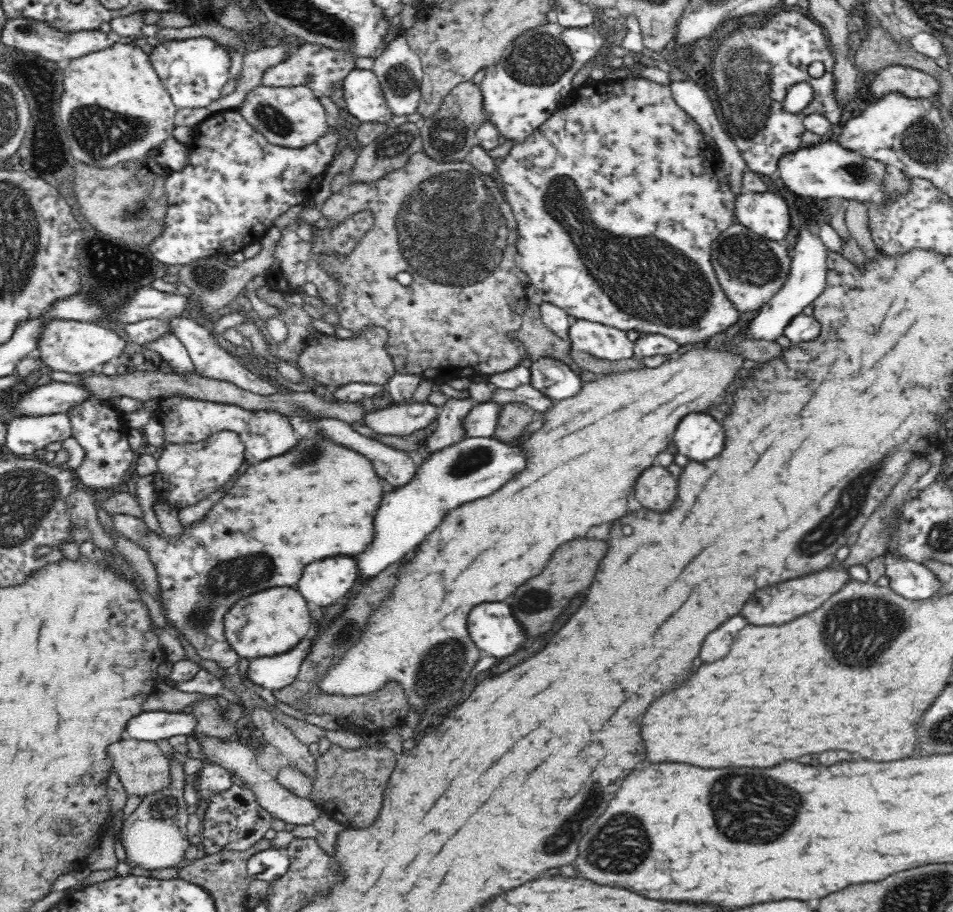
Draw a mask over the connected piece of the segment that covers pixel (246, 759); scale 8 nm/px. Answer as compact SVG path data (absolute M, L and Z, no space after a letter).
M206 738L196 739L202 747L204 753L204 760L202 762L218 763L226 768L240 780L243 786L252 790L256 796L256 802L260 803L262 808L266 809L272 817L284 820L286 823L305 825L313 824L314 820L320 815L321 808L309 798L299 797L286 790L274 777L268 772L264 771L260 764L256 761L258 752L254 752L252 748L247 747L246 744L240 741L230 742L228 740L220 740L219 738Z

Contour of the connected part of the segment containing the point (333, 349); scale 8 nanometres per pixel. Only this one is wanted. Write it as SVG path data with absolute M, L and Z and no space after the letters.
M368 326L347 339L317 333L307 340L295 364L304 374L330 388L348 383L384 385L396 374L393 360L386 352L388 335L381 326Z

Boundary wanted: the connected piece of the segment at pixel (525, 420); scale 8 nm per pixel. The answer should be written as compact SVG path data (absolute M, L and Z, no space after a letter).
M508 402L502 405L493 436L512 443L526 432L526 426L540 418L540 414L522 402Z

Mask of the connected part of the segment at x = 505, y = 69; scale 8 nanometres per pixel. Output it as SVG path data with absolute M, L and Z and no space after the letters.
M557 22L524 31L504 52L501 59L485 68L479 87L484 95L487 121L494 123L504 140L516 143L528 138L550 119L572 92L572 77L591 58L596 58L604 40L596 26L564 28Z

